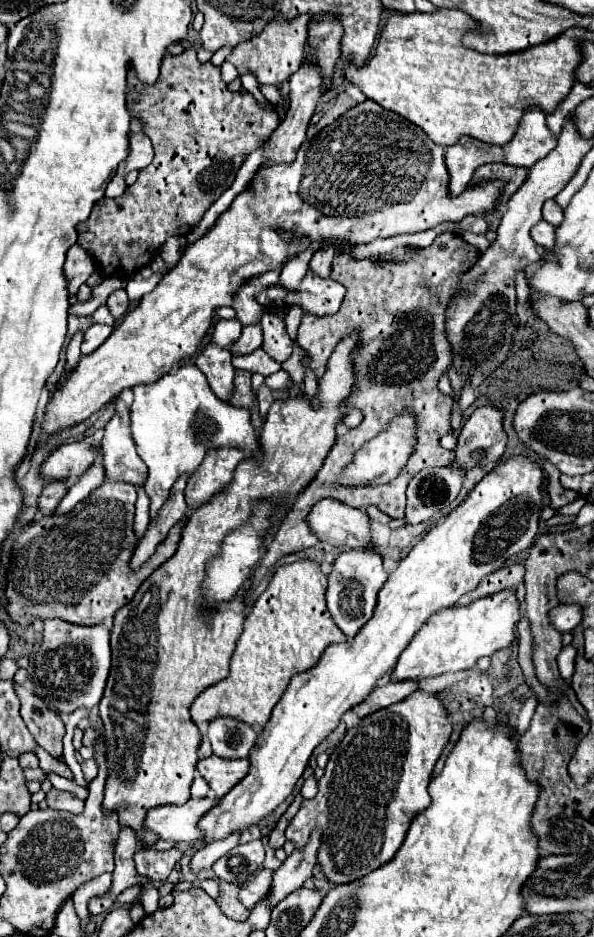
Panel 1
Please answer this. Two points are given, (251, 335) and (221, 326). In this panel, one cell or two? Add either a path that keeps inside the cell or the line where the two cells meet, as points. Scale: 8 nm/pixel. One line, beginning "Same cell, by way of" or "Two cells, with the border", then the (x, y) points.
Two cells, with the border (229, 349), (229, 347), (240, 337), (243, 326)

